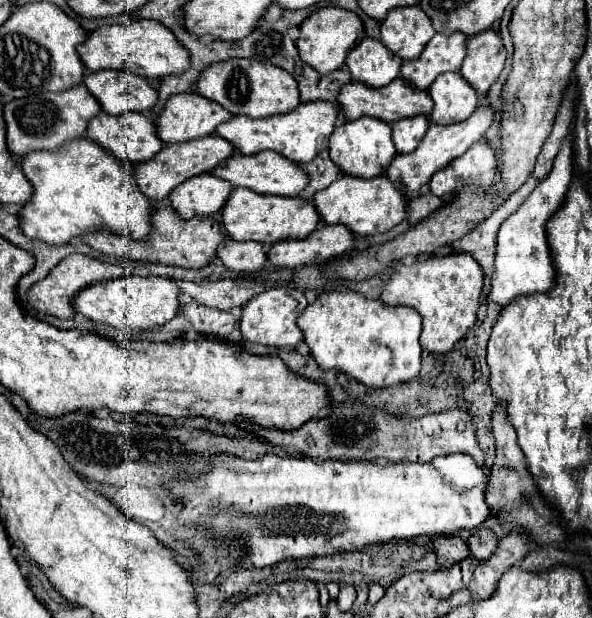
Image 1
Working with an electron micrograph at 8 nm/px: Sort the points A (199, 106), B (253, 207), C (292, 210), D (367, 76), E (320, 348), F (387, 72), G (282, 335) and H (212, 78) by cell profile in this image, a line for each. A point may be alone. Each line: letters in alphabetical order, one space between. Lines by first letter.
A
B C
D F
E
G
H

